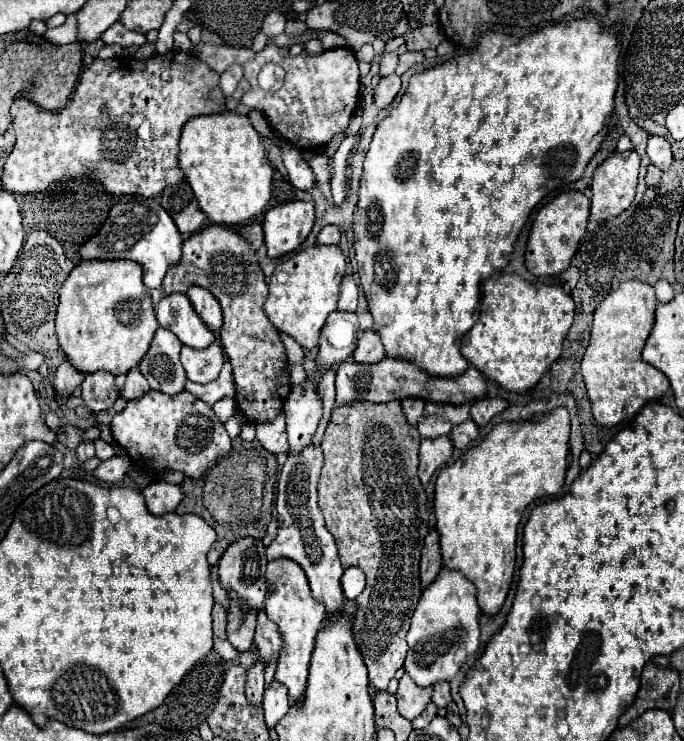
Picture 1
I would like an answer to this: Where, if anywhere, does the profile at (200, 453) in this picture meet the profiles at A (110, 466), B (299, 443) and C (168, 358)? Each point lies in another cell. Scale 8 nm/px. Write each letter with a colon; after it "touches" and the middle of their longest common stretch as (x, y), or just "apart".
A: touches (129, 458)
B: apart
C: touches (167, 393)

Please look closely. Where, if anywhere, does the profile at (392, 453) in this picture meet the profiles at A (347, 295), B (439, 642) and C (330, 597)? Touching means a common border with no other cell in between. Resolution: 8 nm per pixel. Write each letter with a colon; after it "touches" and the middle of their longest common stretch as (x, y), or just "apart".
A: apart
B: touches (409, 627)
C: touches (322, 514)

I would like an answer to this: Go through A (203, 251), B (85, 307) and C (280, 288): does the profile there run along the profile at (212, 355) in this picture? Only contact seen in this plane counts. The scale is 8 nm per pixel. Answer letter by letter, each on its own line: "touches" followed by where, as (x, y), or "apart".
A: touches (222, 348)
B: apart
C: apart

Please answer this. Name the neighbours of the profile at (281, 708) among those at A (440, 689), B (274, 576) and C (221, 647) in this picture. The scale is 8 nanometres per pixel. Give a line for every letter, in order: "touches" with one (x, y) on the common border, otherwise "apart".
A: apart
B: touches (284, 687)
C: apart

